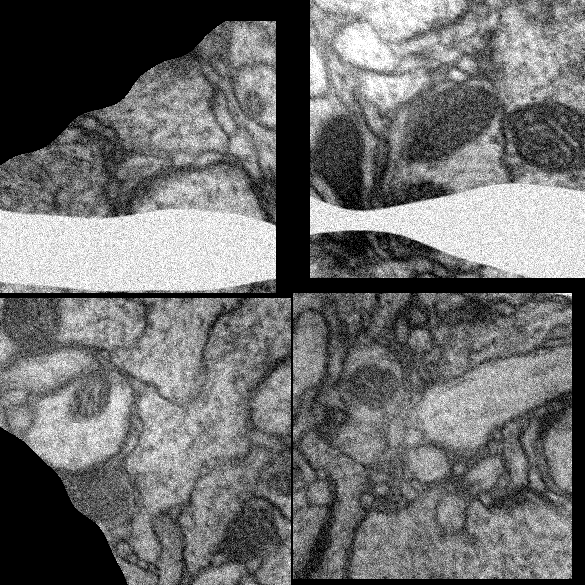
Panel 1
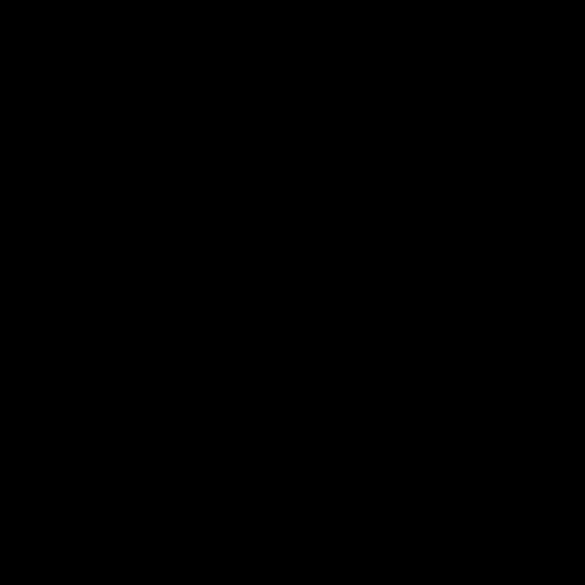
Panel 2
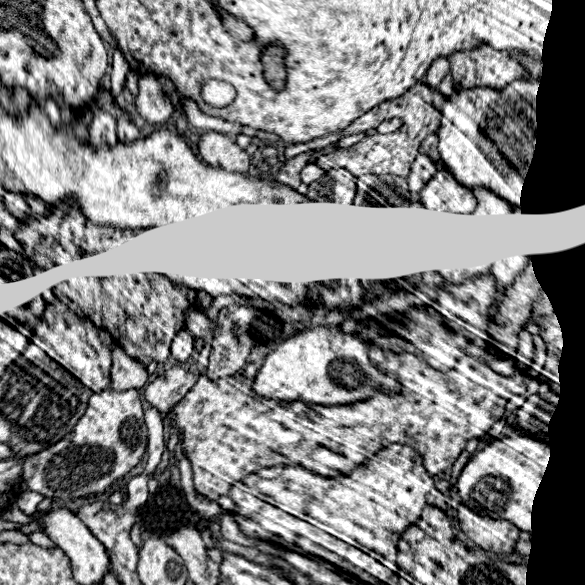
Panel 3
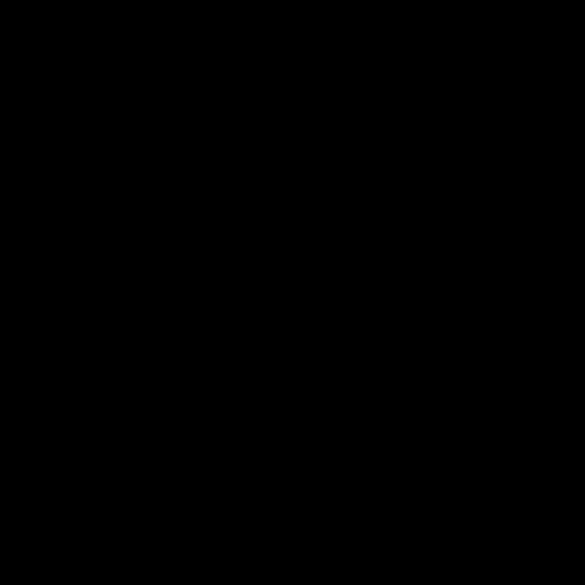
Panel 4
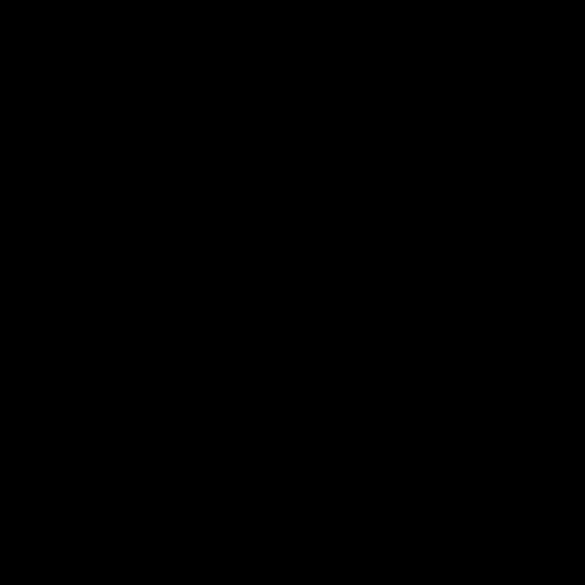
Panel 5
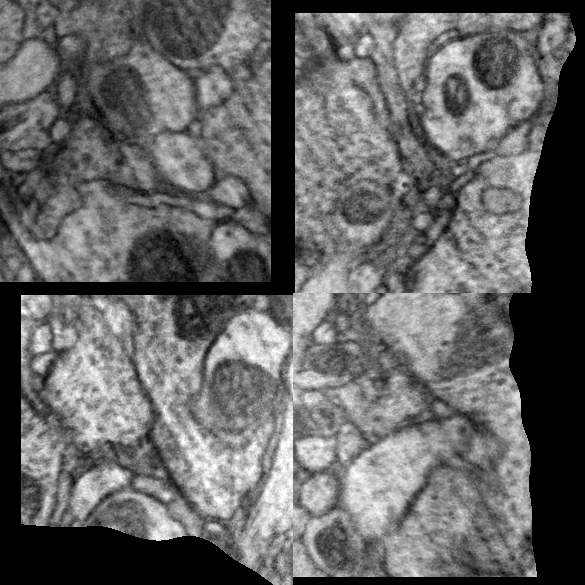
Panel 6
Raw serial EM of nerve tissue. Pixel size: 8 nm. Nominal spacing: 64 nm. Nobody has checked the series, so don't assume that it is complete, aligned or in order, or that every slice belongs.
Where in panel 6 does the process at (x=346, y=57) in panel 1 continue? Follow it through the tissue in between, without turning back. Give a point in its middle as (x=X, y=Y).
(x=33, y=68)

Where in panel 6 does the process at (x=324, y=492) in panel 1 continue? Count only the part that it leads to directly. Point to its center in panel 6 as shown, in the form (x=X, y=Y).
(x=326, y=334)

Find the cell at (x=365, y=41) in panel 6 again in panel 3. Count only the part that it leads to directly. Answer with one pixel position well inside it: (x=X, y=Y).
(x=16, y=203)

